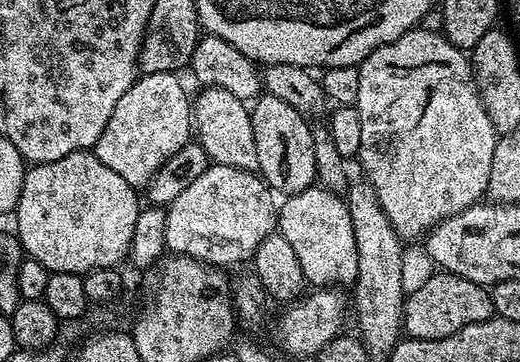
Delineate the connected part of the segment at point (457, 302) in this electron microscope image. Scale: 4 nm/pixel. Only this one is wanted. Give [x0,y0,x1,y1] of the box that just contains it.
[403,273,494,339]

